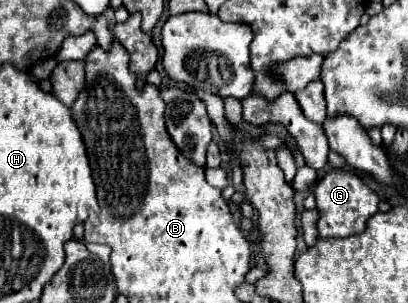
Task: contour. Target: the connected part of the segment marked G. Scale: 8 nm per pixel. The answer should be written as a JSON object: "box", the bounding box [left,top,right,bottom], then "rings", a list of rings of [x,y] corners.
{"box":[314,170,378,238],"rings":[[[330,170],[328,174],[324,174],[314,190],[314,198],[316,198],[316,208],[320,212],[318,218],[318,238],[348,238],[354,234],[360,234],[366,230],[366,222],[370,220],[370,216],[374,216],[378,212],[378,194],[362,182],[362,178],[352,172],[352,170]]]}

